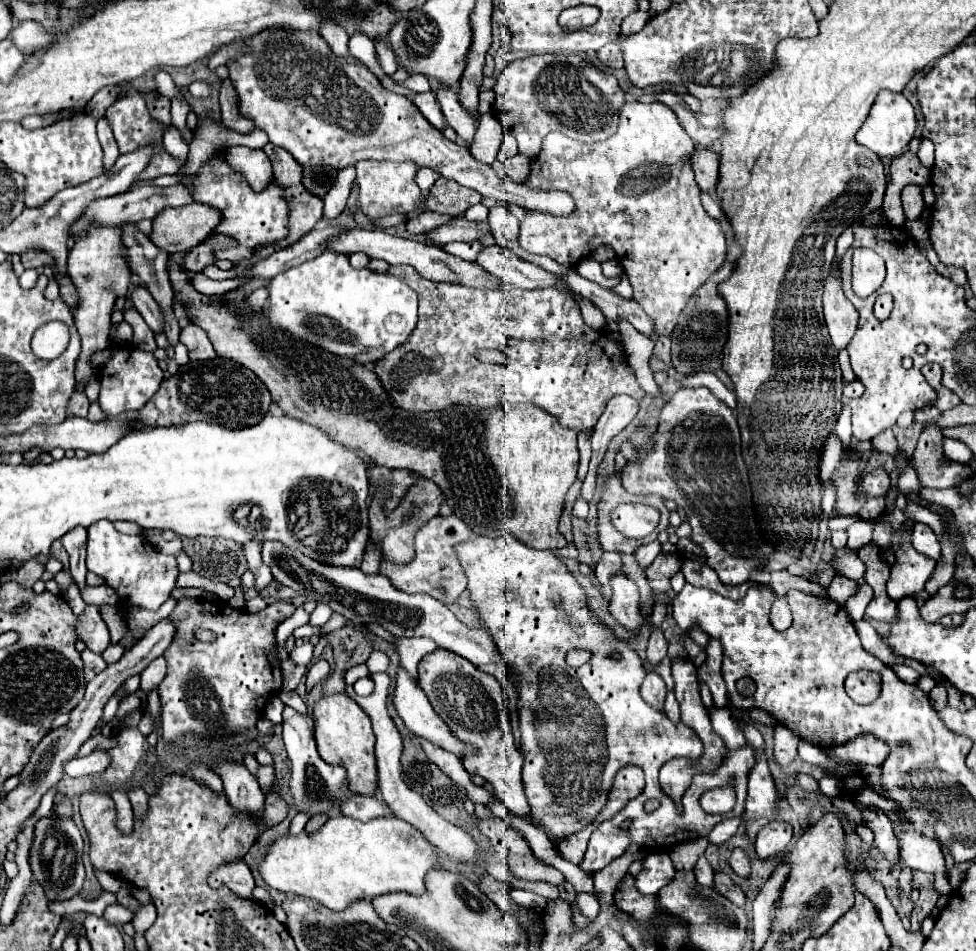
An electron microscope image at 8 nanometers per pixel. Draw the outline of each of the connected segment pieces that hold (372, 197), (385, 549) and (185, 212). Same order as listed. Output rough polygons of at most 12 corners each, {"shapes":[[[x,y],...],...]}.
{"shapes":[[[416,162],[356,164],[358,210],[422,212]],[[414,474],[400,504],[384,512],[392,484],[372,488],[370,536],[382,558],[414,560],[414,534],[444,502]],[[192,202],[154,218],[150,240],[168,254],[204,242],[222,214]]]}

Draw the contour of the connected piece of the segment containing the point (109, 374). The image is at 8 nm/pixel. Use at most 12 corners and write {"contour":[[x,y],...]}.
{"contour":[[114,346],[98,372],[102,412],[138,412],[164,374],[150,352]]}

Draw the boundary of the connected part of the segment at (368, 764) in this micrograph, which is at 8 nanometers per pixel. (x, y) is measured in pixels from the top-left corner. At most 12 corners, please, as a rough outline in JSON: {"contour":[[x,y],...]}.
{"contour":[[348,694],[314,704],[320,756],[374,796],[372,722]]}

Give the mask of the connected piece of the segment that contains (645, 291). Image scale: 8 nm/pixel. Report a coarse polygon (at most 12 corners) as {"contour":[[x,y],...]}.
{"contour":[[660,102],[598,144],[548,134],[520,246],[570,268],[614,248],[668,336],[726,260],[696,146]]}

